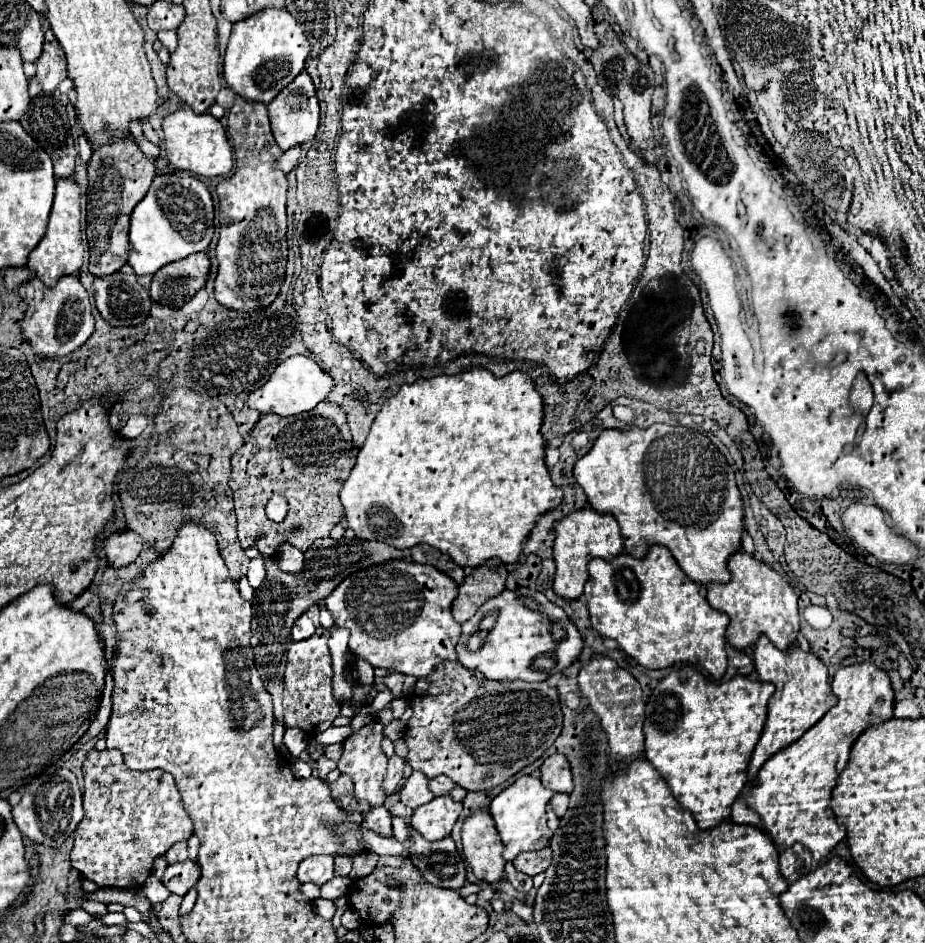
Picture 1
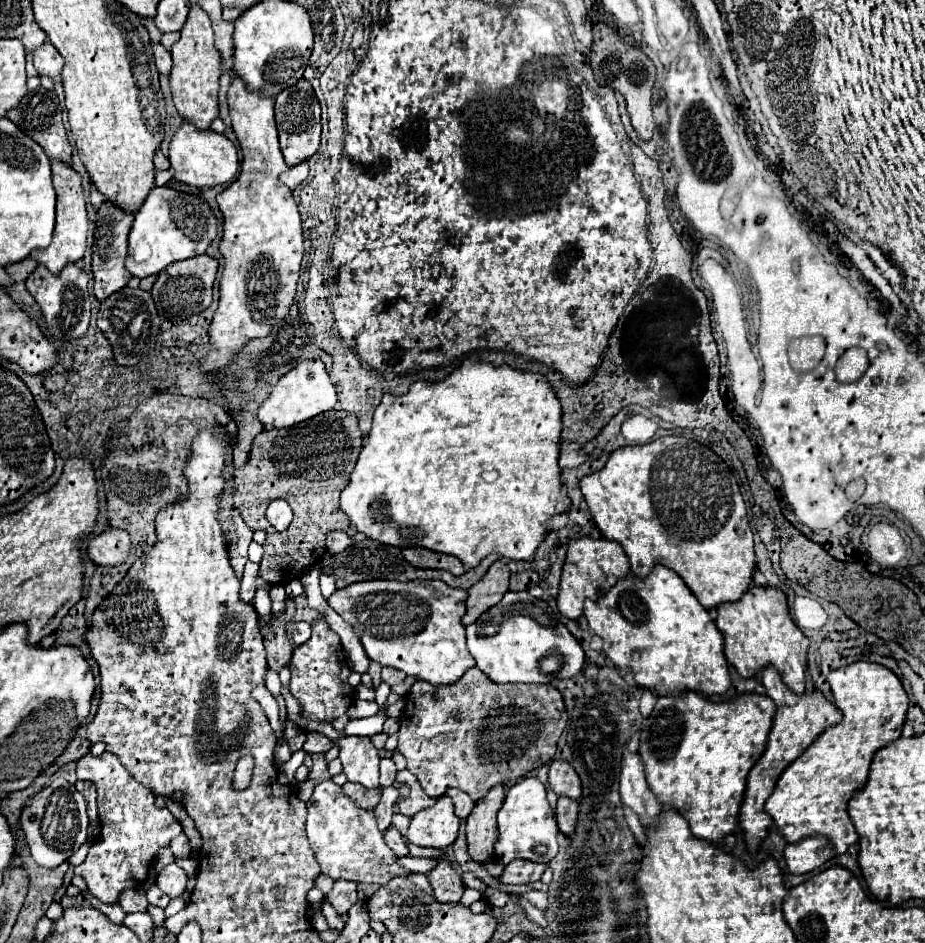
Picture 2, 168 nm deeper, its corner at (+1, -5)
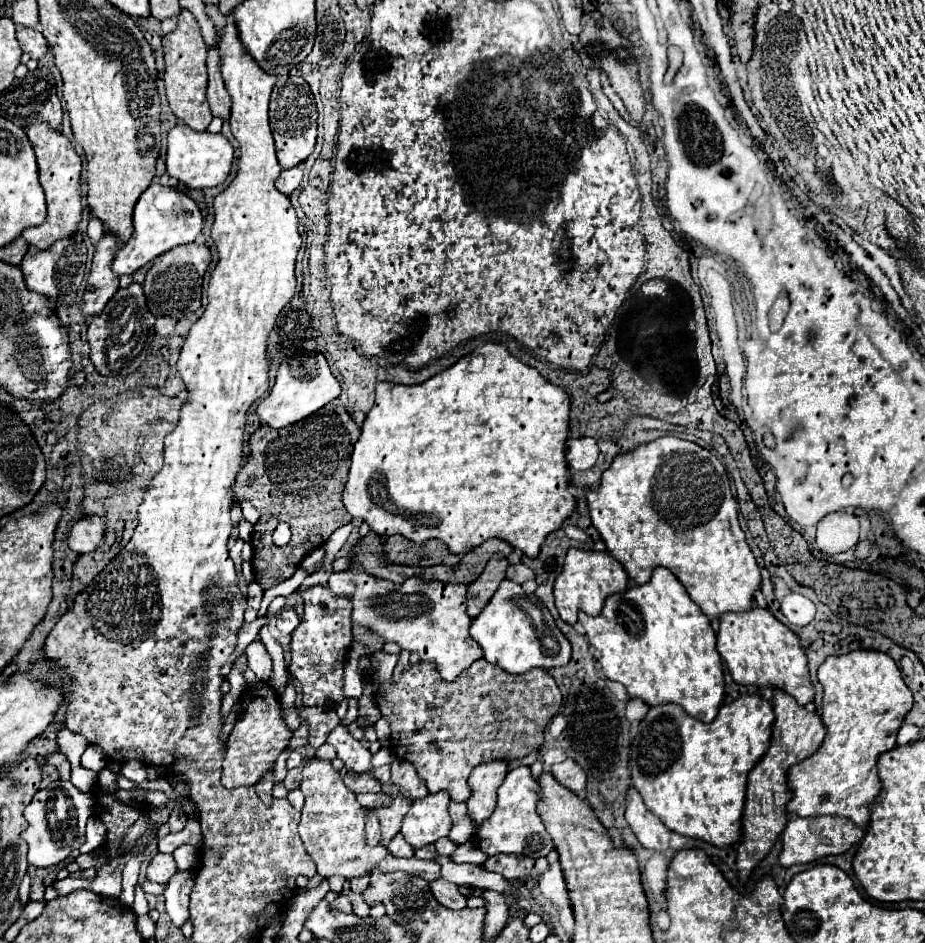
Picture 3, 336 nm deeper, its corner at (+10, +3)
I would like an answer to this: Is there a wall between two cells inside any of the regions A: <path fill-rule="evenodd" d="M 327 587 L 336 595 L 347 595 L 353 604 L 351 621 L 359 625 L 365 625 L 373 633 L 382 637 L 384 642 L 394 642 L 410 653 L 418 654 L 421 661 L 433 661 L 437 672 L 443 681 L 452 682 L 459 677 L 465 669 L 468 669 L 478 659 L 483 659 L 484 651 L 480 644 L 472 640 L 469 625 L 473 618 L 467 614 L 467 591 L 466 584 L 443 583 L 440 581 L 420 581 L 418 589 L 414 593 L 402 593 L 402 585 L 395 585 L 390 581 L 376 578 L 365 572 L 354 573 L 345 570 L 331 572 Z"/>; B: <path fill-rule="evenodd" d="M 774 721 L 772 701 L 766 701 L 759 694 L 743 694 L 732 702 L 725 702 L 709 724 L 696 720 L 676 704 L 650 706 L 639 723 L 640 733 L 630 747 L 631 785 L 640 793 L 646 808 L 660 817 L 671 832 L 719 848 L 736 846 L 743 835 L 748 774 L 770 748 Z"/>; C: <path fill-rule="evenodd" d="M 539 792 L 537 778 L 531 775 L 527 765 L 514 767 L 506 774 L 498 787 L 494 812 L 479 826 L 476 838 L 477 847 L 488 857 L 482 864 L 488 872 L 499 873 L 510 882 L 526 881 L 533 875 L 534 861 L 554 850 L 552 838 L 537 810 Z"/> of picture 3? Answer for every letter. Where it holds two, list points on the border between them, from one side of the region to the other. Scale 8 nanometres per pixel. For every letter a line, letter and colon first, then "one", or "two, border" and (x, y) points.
A: one
B: one
C: two, border (488, 857), (499, 853), (515, 853), (517, 855), (530, 856), (534, 860)

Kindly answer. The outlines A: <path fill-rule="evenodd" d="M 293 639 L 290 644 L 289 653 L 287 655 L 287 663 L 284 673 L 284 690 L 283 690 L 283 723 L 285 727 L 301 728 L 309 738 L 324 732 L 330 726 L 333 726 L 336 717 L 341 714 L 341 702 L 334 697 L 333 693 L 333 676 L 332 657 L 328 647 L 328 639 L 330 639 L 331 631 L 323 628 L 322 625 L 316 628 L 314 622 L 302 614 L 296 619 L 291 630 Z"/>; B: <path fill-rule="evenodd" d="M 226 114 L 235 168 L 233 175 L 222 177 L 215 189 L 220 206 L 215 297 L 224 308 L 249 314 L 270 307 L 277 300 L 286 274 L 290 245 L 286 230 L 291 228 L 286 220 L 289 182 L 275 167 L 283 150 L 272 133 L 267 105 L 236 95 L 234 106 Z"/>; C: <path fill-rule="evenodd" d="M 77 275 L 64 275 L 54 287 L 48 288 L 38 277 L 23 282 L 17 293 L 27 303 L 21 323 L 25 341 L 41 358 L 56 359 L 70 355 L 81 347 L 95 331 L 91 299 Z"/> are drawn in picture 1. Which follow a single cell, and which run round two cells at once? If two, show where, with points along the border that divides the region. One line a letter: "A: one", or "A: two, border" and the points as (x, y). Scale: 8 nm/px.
A: two, border (316, 628), (311, 635), (304, 639), (293, 641)
B: one
C: one

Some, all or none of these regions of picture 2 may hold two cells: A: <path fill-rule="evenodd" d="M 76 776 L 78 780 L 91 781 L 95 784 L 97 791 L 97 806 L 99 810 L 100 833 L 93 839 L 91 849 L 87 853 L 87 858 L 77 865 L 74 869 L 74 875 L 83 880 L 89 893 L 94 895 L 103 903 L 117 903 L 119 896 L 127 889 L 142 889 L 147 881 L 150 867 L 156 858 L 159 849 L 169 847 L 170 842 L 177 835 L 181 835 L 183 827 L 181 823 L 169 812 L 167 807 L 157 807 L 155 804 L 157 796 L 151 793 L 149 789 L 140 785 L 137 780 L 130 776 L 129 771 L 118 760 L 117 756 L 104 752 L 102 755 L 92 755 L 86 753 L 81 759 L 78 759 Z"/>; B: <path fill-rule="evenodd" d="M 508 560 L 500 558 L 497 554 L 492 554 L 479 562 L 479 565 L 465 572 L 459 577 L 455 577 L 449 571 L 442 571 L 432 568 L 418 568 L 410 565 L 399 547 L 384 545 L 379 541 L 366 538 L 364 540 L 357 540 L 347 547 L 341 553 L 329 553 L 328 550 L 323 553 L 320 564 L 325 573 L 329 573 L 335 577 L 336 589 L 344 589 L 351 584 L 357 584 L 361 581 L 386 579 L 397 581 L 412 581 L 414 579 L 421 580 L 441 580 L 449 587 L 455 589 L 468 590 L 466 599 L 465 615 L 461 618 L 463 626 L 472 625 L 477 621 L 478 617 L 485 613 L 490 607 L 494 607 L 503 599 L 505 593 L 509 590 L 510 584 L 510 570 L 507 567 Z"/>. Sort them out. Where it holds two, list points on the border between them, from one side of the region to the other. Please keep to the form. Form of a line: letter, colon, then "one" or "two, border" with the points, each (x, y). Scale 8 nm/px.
A: one
B: two, border (499, 559), (495, 560), (468, 590)

